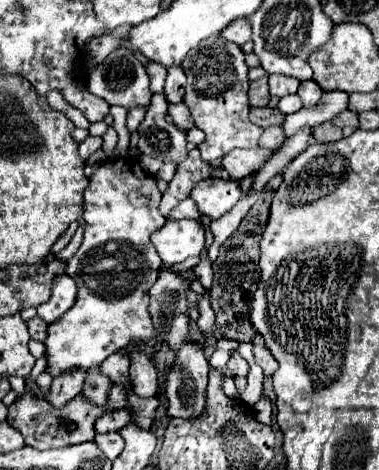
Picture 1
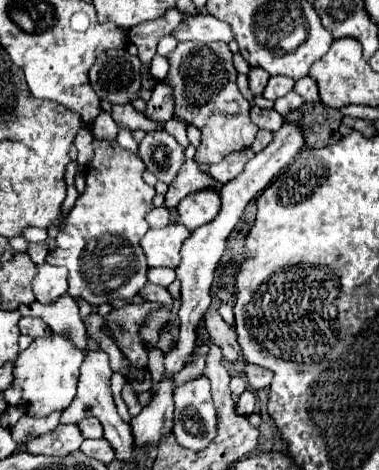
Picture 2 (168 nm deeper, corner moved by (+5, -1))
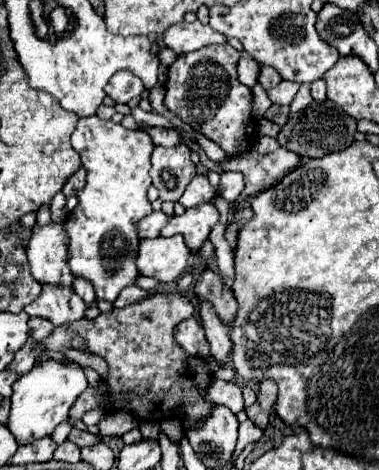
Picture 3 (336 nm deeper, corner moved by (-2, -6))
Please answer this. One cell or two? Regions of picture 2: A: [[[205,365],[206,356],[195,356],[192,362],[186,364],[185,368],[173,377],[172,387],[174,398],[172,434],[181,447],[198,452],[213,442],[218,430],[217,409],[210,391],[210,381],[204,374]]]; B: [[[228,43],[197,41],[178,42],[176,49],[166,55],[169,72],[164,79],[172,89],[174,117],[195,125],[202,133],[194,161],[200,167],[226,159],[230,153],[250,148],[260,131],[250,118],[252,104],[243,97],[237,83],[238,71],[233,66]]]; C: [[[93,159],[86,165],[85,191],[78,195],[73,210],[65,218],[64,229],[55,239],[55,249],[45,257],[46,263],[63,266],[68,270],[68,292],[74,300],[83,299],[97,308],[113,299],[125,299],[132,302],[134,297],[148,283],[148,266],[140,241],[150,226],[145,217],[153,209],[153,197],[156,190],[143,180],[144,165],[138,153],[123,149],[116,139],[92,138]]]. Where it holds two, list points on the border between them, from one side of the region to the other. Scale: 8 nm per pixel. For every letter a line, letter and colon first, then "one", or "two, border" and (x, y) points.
A: two, border (203, 374), (180, 383), (173, 390)
B: one
C: one

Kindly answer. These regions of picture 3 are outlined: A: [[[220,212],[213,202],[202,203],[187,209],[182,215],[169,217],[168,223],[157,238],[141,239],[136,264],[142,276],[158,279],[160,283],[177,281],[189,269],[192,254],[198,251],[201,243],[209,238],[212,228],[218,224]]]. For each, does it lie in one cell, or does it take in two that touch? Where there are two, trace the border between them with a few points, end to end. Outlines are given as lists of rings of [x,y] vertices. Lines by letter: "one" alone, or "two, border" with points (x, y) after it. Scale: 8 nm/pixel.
A: two, border (160, 236), (179, 233), (192, 253)

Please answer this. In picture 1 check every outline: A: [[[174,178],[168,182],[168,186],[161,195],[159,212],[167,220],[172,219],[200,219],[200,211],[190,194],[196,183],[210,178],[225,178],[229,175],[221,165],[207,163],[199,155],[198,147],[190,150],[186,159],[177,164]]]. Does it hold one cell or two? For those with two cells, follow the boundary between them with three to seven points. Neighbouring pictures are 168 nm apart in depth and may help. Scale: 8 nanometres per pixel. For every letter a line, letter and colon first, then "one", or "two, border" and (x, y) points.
A: two, border (189, 197), (182, 199), (169, 212), (168, 216)

